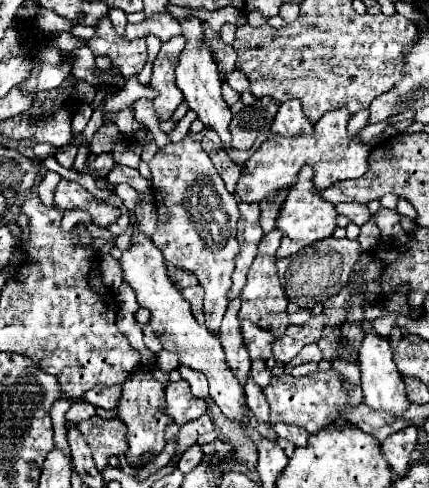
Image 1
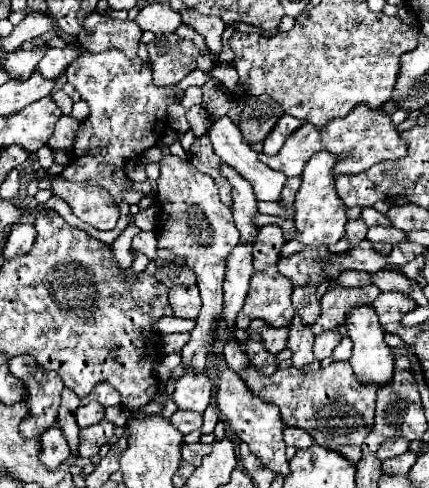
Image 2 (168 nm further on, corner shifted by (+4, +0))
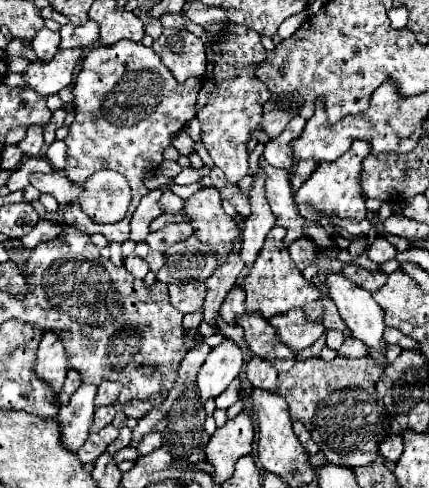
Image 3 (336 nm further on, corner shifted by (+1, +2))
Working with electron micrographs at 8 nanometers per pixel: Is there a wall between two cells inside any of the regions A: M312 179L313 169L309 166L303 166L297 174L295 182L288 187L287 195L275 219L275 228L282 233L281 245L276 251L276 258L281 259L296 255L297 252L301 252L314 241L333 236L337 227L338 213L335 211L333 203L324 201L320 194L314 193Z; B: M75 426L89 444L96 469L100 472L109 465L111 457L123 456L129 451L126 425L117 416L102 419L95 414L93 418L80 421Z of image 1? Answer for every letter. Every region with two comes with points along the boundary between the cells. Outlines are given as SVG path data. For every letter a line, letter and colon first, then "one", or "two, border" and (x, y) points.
A: one
B: one

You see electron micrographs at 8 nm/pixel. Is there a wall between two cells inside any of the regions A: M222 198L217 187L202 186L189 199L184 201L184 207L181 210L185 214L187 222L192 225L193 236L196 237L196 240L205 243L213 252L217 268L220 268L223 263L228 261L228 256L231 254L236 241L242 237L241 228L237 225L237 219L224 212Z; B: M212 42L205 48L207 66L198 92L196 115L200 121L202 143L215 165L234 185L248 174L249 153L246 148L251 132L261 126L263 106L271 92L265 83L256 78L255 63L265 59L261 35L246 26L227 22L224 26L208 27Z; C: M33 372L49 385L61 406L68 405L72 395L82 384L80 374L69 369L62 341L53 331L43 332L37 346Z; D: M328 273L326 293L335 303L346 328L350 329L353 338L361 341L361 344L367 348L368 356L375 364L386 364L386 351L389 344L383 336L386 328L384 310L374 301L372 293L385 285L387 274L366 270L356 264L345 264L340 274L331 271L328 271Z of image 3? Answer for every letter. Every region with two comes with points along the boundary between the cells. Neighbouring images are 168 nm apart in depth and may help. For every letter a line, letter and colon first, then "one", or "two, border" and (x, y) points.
A: one
B: one
C: two, border (68, 367), (65, 381), (58, 396)
D: two, border (340, 274), (356, 284), (371, 294)

